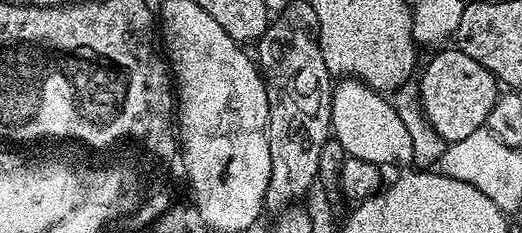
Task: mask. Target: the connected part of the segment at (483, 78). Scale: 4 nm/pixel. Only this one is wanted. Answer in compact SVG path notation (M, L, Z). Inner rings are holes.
M457 47L450 48L435 51L440 53L432 55L431 62L423 69L423 74L421 69L418 74L419 85L417 84L423 113L444 143L465 139L473 135L473 131L484 128L489 119L489 111L493 111L493 103L501 92L495 76L485 71L481 63L469 59L469 55L465 55Z

